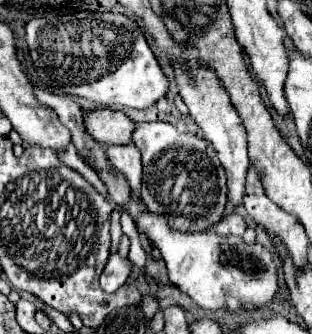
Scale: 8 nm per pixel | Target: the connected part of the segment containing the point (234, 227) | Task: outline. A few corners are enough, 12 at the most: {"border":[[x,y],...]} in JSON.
{"border":[[228,213],[214,231],[220,235],[246,233],[244,217]]}

